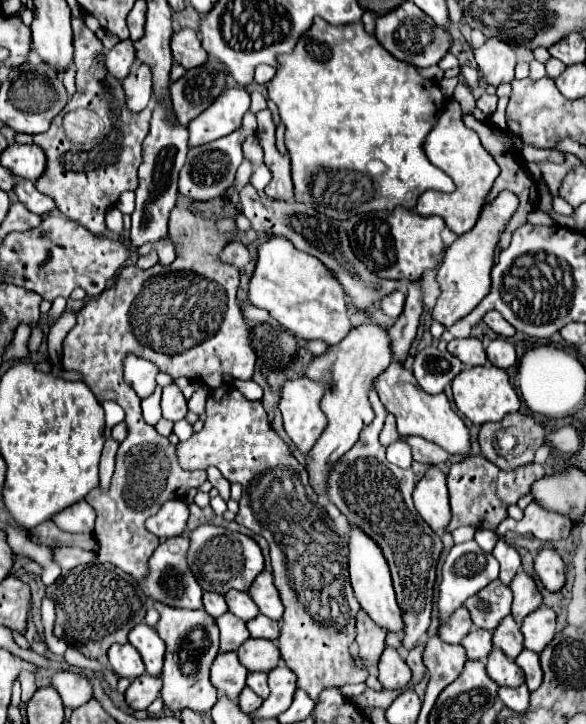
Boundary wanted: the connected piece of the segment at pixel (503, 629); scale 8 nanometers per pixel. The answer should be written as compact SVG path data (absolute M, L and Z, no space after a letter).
M512 615L502 619L500 627L494 631L494 645L502 649L510 659L516 659L516 655L524 649L520 625L512 619Z

